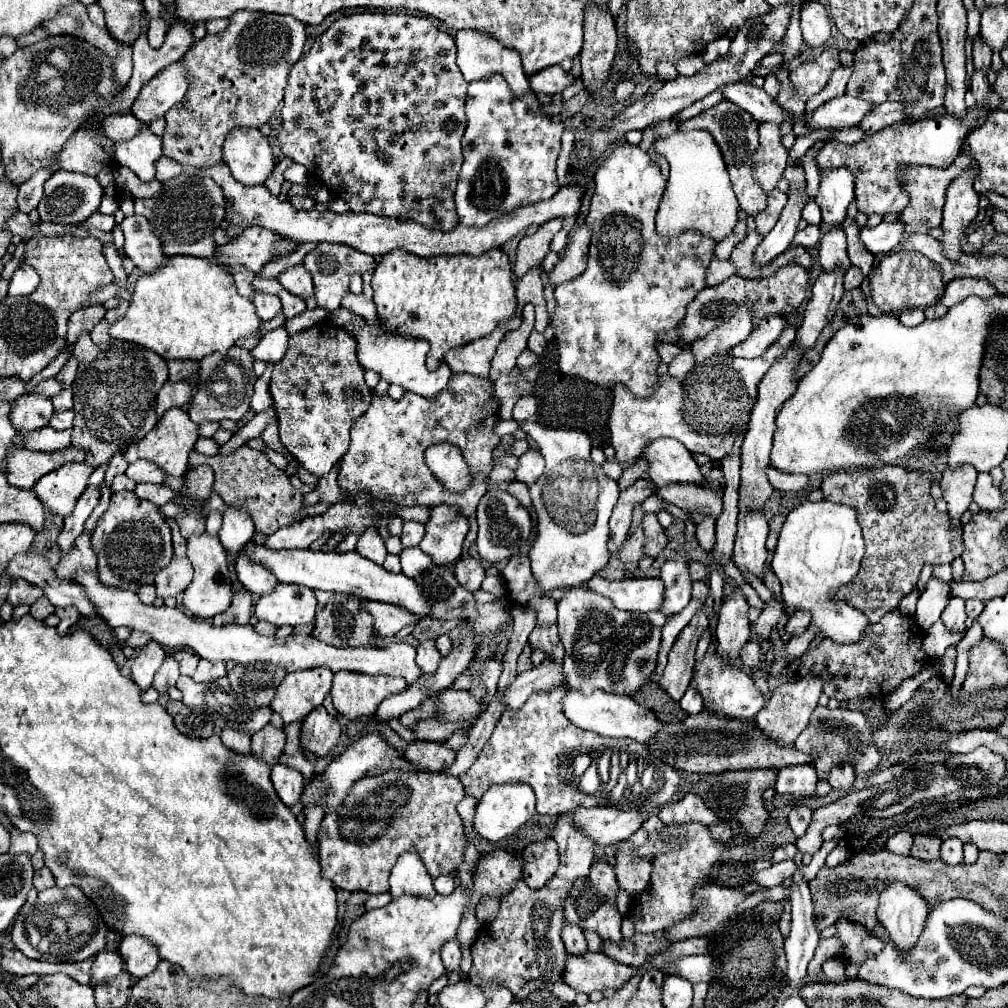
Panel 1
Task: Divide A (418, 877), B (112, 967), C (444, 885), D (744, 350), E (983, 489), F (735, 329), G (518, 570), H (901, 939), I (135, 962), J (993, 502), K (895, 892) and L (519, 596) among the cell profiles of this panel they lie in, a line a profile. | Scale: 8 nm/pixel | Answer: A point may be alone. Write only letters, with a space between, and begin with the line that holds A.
A
B
C
D
E J
F
G L
H K
I

